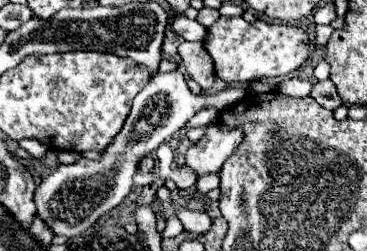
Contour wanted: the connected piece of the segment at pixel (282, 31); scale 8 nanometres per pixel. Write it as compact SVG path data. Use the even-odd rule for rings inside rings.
M220 17L208 29L204 49L214 59L216 75L232 85L252 83L262 77L280 77L300 69L308 61L308 43L308 33L296 25L268 23L262 19L256 23L246 23L242 17Z

